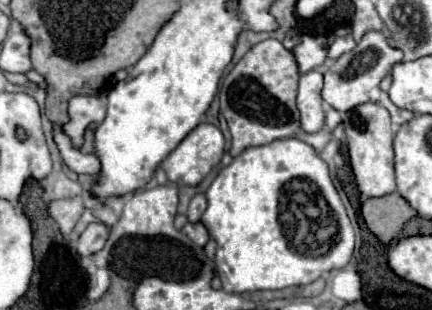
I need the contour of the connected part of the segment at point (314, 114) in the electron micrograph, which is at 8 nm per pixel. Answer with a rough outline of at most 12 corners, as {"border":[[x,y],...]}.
{"border":[[318,71],[300,75],[296,107],[302,131],[324,127]]}

